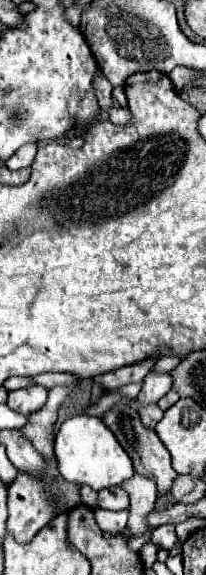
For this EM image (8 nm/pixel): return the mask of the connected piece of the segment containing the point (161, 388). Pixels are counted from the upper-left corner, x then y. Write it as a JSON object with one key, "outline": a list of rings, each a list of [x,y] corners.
{"outline":[[[149,372],[145,376],[145,380],[143,380],[143,388],[141,388],[139,396],[135,398],[135,402],[141,404],[141,406],[155,404],[169,390],[171,390],[171,376],[169,374],[153,374],[153,372]]]}

